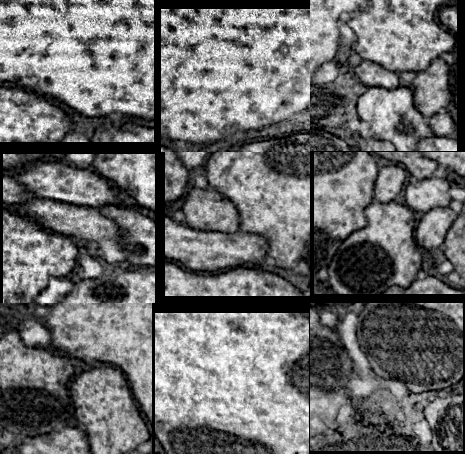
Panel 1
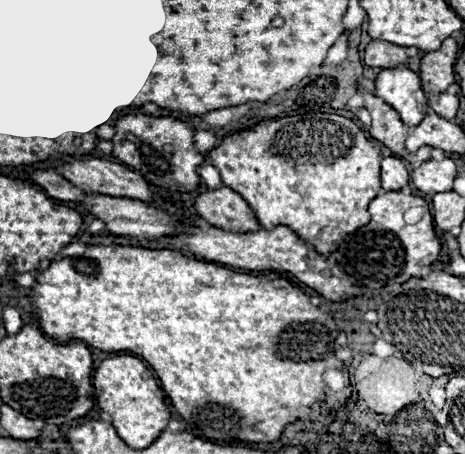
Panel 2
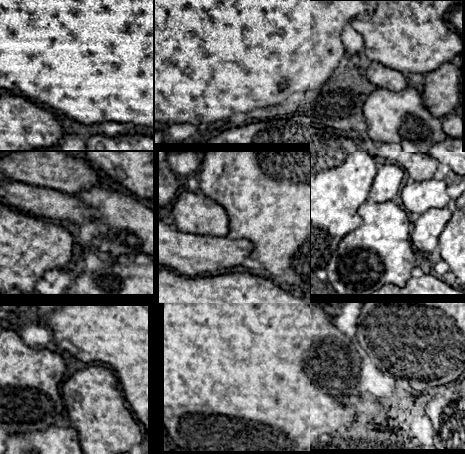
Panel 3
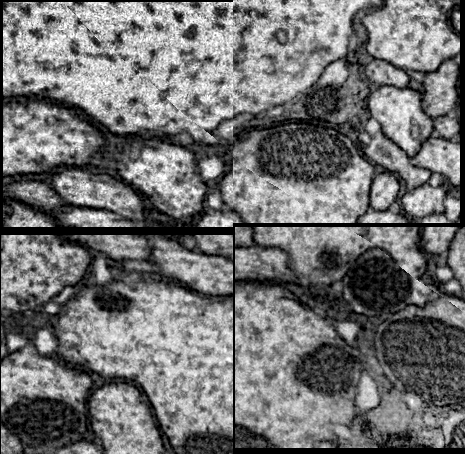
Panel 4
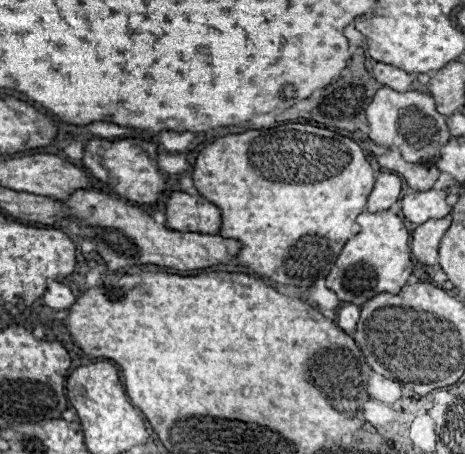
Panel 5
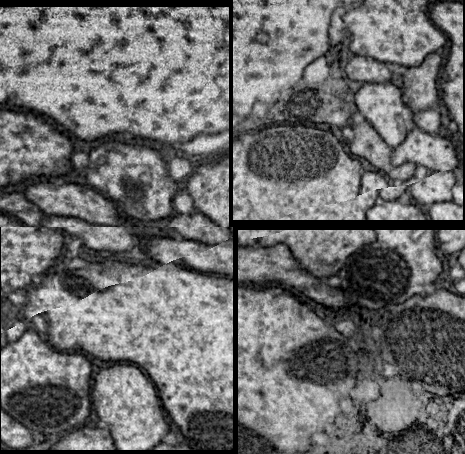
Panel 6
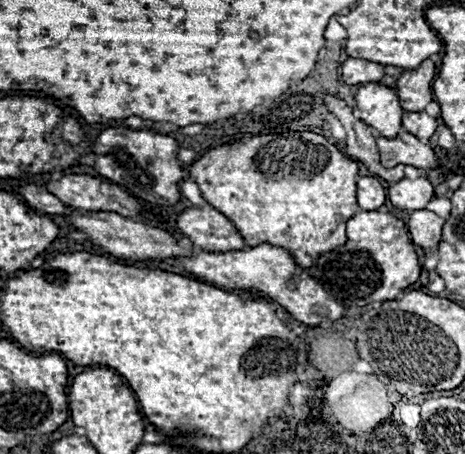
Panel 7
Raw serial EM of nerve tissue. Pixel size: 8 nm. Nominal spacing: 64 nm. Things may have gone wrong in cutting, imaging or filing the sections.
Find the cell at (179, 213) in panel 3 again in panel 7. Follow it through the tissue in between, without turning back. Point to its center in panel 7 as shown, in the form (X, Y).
(210, 231)

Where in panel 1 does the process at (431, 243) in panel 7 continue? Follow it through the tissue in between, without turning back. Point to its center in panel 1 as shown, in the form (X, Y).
(431, 232)

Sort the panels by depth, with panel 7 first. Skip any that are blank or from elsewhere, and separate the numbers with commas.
7, 2, 6, 4, 1, 3, 5

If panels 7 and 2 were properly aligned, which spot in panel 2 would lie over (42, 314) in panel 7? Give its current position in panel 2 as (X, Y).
(69, 304)

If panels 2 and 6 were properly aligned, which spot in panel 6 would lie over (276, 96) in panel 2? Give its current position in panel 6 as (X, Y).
(256, 111)

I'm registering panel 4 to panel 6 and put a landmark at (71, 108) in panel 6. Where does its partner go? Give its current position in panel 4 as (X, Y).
(110, 103)

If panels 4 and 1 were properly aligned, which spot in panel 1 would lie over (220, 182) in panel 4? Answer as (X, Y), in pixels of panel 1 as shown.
(207, 165)

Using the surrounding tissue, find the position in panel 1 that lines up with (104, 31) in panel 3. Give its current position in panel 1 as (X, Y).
(105, 23)

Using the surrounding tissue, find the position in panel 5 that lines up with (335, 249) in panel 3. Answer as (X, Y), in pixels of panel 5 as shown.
(334, 258)

